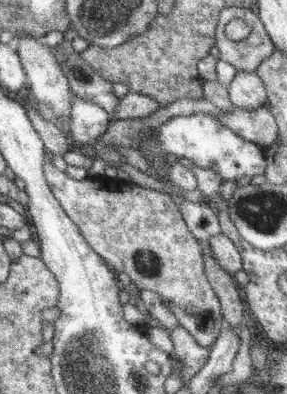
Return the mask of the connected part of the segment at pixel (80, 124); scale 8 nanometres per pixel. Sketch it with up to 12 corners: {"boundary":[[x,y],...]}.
{"boundary":[[74,98],[66,132],[75,150],[104,134],[104,108]]}

